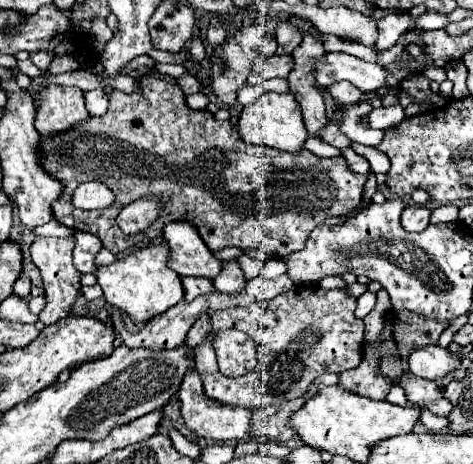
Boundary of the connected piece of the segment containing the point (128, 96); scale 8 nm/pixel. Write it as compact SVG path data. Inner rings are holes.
M142 75L138 79L138 91L134 93L124 93L124 91L112 91L108 93L108 111L102 115L102 117L88 117L82 125L76 125L74 129L66 129L66 133L58 133L54 137L42 137L42 145L40 145L40 165L42 169L46 169L46 173L50 173L50 177L62 181L62 197L58 197L58 201L54 201L54 219L74 231L86 231L86 233L92 233L96 237L100 237L104 249L112 251L114 255L120 253L120 251L126 251L134 245L142 245L142 243L164 243L162 235L160 235L160 229L162 229L162 223L170 223L170 221L190 221L196 225L200 237L204 239L204 243L208 245L210 251L220 251L224 247L230 247L230 245L236 245L236 247L254 247L254 249L260 249L264 253L268 253L270 257L286 257L294 251L300 251L304 249L306 241L308 241L308 235L312 233L312 229L316 225L320 225L322 221L330 219L330 217L342 217L342 215L348 215L352 213L360 201L362 201L362 191L364 191L364 183L366 183L366 175L358 175L358 173L352 173L346 165L346 161L342 157L334 157L334 159L320 159L316 155L312 155L310 151L302 149L302 151L296 151L296 153L286 153L286 151L278 151L278 149L270 149L270 147L258 147L258 145L246 145L236 127L230 125L230 121L218 121L214 119L212 113L208 111L192 111L188 109L186 105L186 97L184 93L180 91L178 85L170 83L170 81L164 81L164 79L158 79L158 77L150 77L150 75ZM84 181L100 181L104 183L106 187L110 187L114 191L114 203L102 211L82 211L82 209L76 209L72 205L72 195L74 195L74 183L84 183ZM144 195L156 195L160 199L166 199L164 201L164 209L158 217L158 221L154 221L154 225L150 229L146 229L146 233L140 233L136 237L126 237L118 225L116 225L116 217L118 213L132 201L144 197Z

